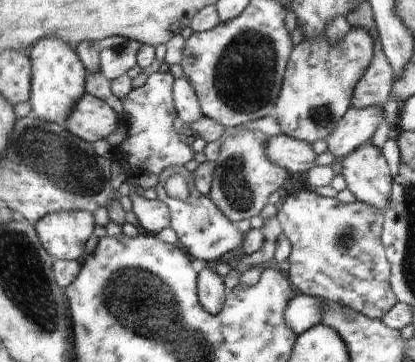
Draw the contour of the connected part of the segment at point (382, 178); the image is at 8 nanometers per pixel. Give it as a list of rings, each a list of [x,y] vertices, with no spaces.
[[[364,143],[341,163],[347,190],[358,202],[384,211],[389,205],[393,179],[382,151],[372,143]]]

